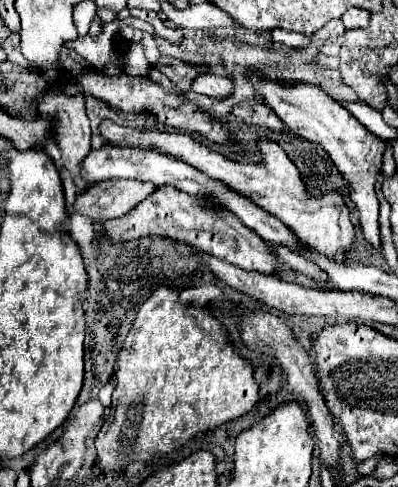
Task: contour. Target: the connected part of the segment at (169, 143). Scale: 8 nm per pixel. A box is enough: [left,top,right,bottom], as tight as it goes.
[100,120,354,254]

